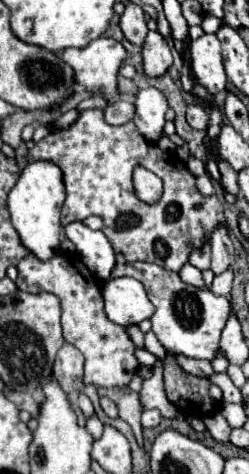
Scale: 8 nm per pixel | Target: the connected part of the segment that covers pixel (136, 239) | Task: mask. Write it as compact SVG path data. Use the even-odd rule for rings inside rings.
M84 110L80 118L66 130L56 130L28 152L28 160L50 160L64 172L66 202L62 206L62 226L84 220L86 216L100 216L104 220L102 232L114 246L116 260L126 262L154 262L166 270L180 272L188 262L192 248L204 242L206 234L218 224L224 224L224 210L216 196L202 196L184 162L162 152L148 142L132 122L110 126L104 122L102 110ZM144 166L164 182L160 202L148 206L140 202L132 190L132 170Z

